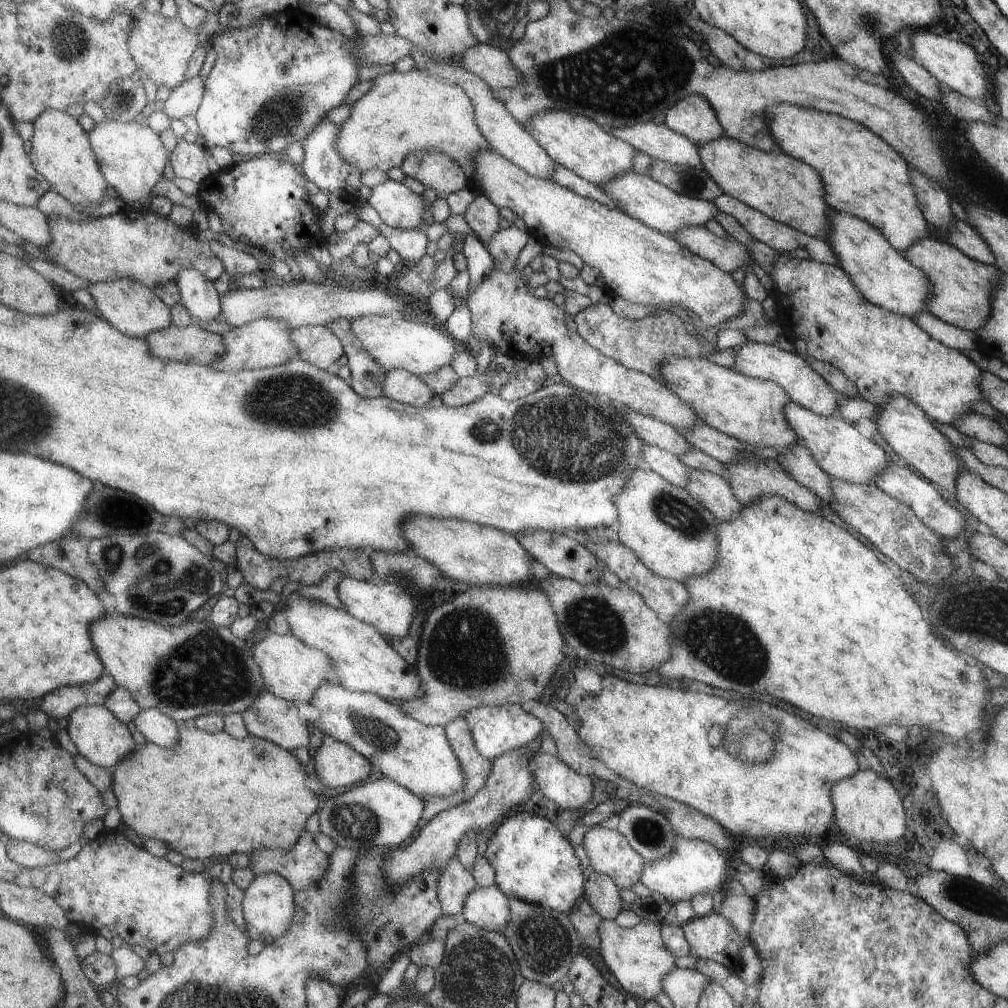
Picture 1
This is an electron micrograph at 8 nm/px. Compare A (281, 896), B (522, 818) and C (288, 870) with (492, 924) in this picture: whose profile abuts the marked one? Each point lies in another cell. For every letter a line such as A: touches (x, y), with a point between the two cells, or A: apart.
A: apart
B: touches (502, 891)
C: apart

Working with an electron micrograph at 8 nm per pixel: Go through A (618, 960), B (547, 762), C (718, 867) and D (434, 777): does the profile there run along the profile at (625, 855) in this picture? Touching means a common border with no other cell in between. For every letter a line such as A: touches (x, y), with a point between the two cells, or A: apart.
A: apart
B: apart
C: touches (640, 870)
D: apart

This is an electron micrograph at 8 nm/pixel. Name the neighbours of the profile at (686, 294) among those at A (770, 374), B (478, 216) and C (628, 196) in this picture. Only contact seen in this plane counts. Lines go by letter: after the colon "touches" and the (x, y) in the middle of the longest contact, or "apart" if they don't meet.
A: apart
B: touches (490, 200)
C: touches (643, 224)

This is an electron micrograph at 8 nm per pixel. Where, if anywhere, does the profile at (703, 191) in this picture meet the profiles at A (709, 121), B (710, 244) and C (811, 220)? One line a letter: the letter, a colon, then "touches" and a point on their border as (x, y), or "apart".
A: apart
B: apart
C: touches (712, 179)

